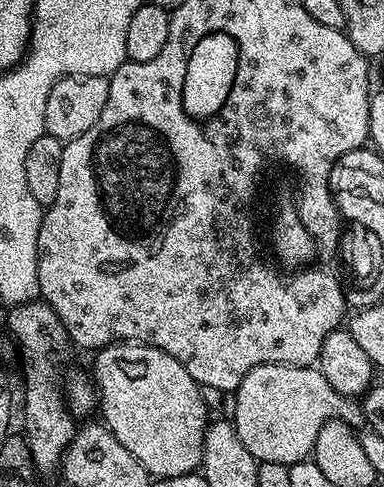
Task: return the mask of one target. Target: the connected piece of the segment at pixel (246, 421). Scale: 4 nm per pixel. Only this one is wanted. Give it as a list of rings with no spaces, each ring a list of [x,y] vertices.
[[[274,364],[257,365],[248,372],[234,392],[234,415],[232,421],[237,435],[248,452],[259,462],[294,465],[305,461],[312,453],[316,436],[326,421],[340,419],[359,432],[368,428],[367,417],[359,399],[350,399],[336,392],[317,367],[284,366]]]

